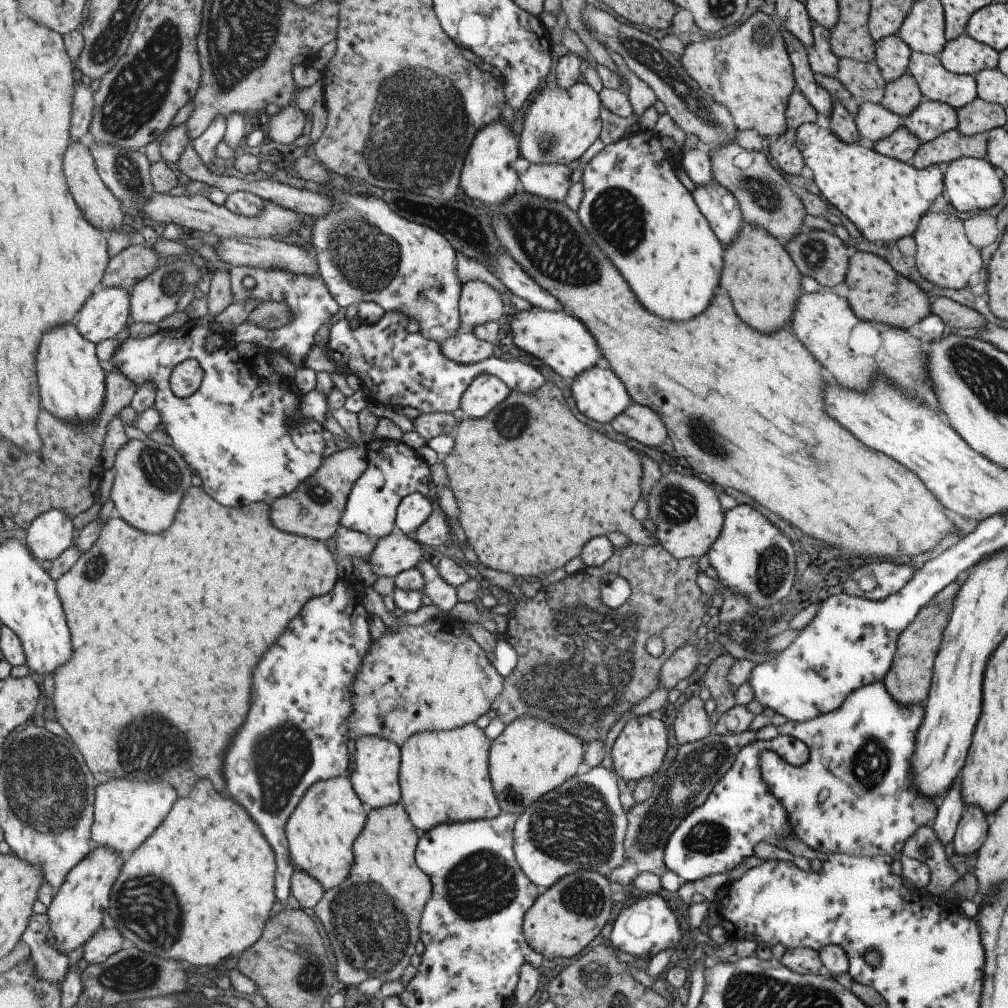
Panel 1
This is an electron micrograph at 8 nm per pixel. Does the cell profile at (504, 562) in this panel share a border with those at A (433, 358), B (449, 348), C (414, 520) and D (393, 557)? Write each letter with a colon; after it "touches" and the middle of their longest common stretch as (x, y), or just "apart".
A: touches (528, 392)
B: apart
C: apart
D: apart

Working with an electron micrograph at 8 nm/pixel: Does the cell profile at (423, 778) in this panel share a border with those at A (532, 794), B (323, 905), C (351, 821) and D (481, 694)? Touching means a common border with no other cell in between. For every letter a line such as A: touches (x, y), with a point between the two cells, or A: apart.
A: touches (489, 778)
B: touches (408, 818)
C: apart
D: touches (434, 730)

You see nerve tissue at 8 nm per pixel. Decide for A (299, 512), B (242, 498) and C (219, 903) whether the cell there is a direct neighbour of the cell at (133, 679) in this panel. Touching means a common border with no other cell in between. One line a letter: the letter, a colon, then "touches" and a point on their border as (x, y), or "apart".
A: touches (289, 532)
B: touches (231, 506)
C: touches (198, 785)

